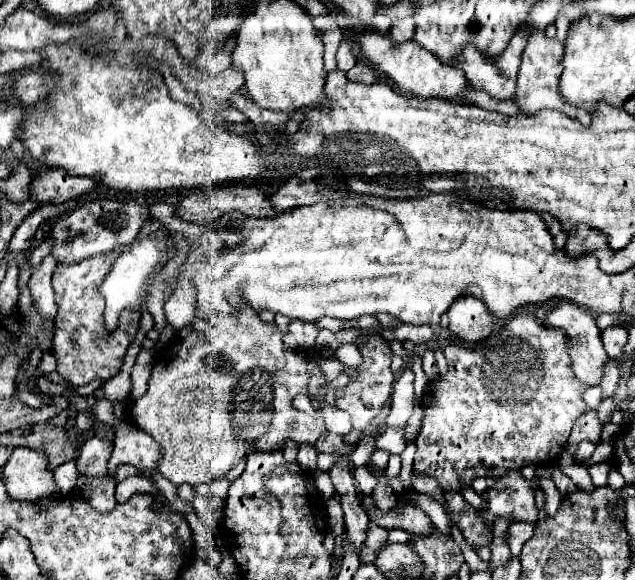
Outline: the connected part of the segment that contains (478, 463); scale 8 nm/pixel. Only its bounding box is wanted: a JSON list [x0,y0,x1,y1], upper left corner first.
[412,313,586,549]

